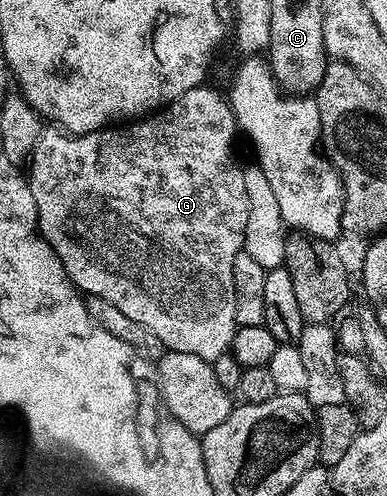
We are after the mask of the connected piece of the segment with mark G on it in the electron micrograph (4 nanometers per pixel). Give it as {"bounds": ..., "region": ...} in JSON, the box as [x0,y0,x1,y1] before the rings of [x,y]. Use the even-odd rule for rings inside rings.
{"bounds":[28,85,248,360],"region":[[[210,85],[196,89],[188,89],[184,97],[167,105],[137,121],[125,125],[111,125],[100,131],[87,135],[71,135],[69,131],[57,126],[43,126],[40,137],[34,146],[34,152],[29,157],[28,178],[32,189],[32,198],[36,200],[38,214],[38,231],[52,245],[56,257],[64,265],[68,277],[74,282],[79,292],[86,295],[104,297],[111,305],[116,305],[120,313],[132,317],[144,329],[152,329],[156,337],[172,351],[192,353],[201,359],[214,360],[216,357],[230,351],[230,343],[234,332],[238,330],[236,321],[236,280],[232,278],[232,261],[236,261],[236,253],[244,250],[242,234],[248,229],[248,185],[245,170],[234,160],[234,135],[236,124],[230,108],[229,98],[218,91],[213,91]]]}

